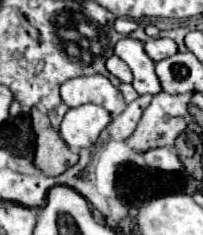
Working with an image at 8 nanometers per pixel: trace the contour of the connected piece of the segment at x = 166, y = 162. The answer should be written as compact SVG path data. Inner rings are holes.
M156 147L156 149L148 149L144 151L144 163L148 167L154 167L154 169L160 169L160 171L178 171L182 169L182 163L178 159L178 155L174 153L174 149L170 147Z

